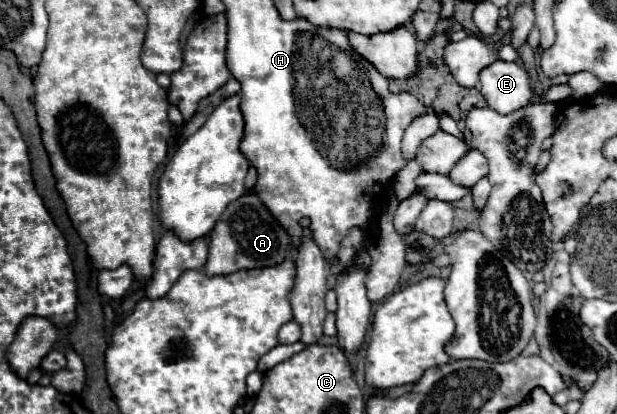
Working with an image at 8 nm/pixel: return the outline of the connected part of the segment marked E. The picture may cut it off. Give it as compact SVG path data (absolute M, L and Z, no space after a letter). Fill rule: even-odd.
M495 60L479 72L479 82L487 106L499 114L511 114L527 106L533 96L529 74L515 62Z

